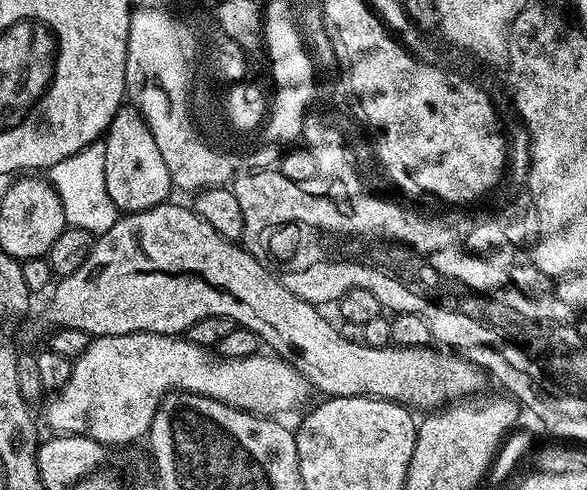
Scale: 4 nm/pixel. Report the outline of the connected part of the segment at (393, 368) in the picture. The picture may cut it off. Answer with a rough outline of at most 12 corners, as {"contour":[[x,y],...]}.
{"contour":[[189,206],[117,216],[55,282],[57,326],[225,317],[325,398],[436,411],[472,362],[342,339]]}

